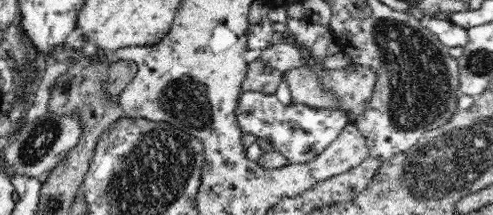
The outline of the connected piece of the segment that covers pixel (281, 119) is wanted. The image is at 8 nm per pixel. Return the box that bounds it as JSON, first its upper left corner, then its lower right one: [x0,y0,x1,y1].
[237,91,350,164]

